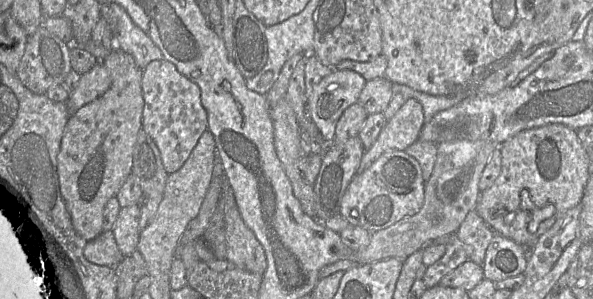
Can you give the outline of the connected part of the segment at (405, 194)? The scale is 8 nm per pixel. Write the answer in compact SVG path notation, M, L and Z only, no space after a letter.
M391 150L383 153L370 167L354 176L343 195L340 215L352 226L375 232L395 224L406 216L417 214L423 206L424 197L425 180L419 162L405 151Z

